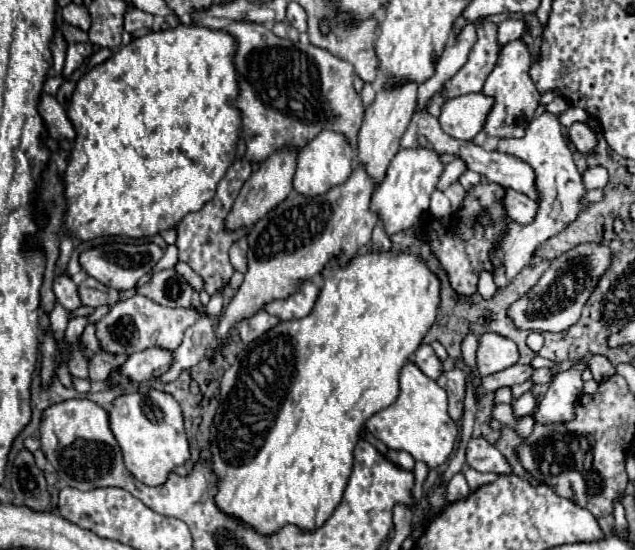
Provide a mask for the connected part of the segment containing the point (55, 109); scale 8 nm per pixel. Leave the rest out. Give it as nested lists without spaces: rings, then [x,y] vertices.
[[[42,95],[42,101],[40,101],[40,115],[48,127],[48,133],[58,139],[58,137],[64,137],[68,141],[74,141],[76,133],[74,133],[74,127],[66,115],[66,109],[56,101],[56,97],[52,95]]]

